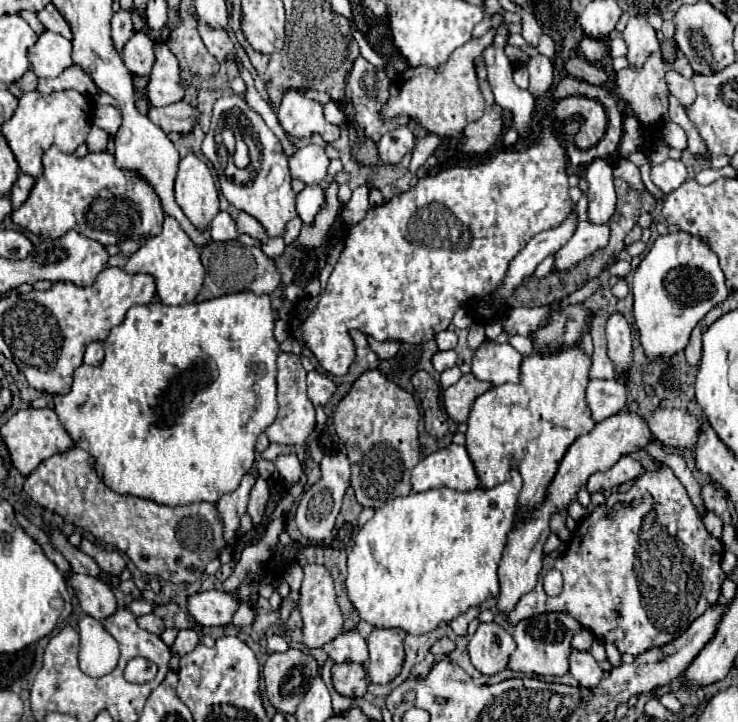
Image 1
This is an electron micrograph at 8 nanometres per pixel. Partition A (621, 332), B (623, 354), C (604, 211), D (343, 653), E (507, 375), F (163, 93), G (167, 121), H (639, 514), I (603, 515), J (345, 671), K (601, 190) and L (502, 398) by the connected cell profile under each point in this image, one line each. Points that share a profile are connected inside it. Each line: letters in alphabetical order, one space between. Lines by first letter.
A B
C K
D
E
F
G
H I
J
L

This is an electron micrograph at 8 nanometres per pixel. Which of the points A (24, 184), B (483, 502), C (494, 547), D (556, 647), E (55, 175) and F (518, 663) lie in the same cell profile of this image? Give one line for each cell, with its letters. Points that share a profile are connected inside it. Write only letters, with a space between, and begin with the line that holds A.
A
B C
D F
E

